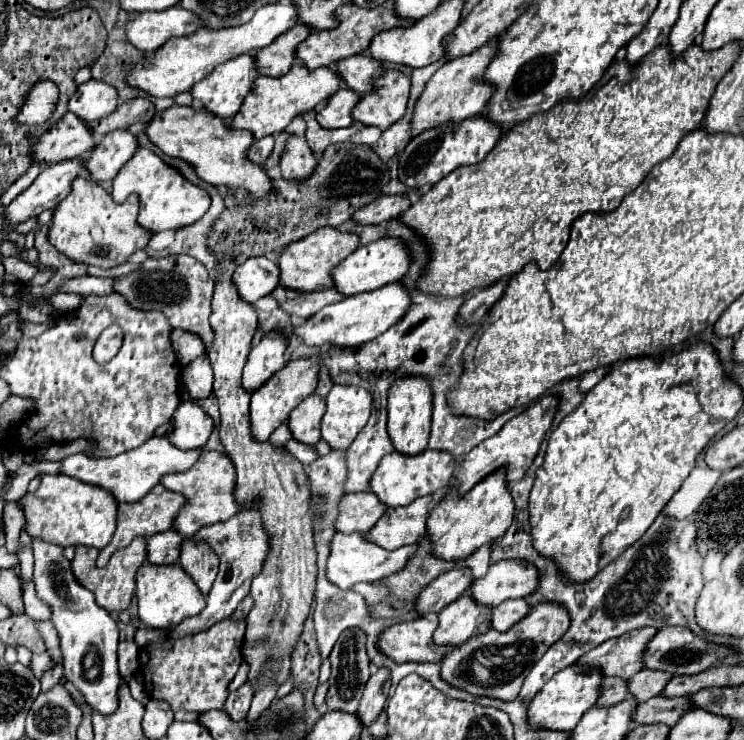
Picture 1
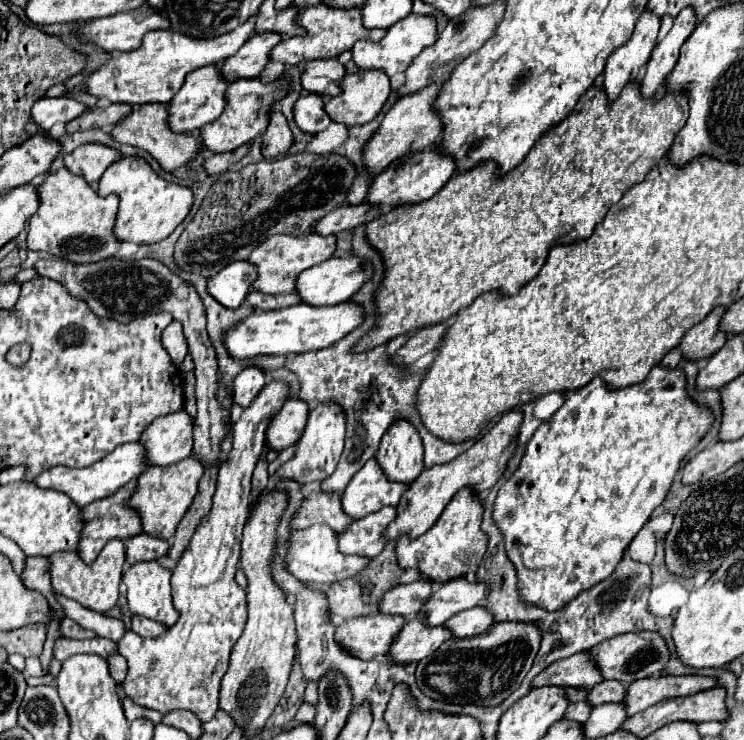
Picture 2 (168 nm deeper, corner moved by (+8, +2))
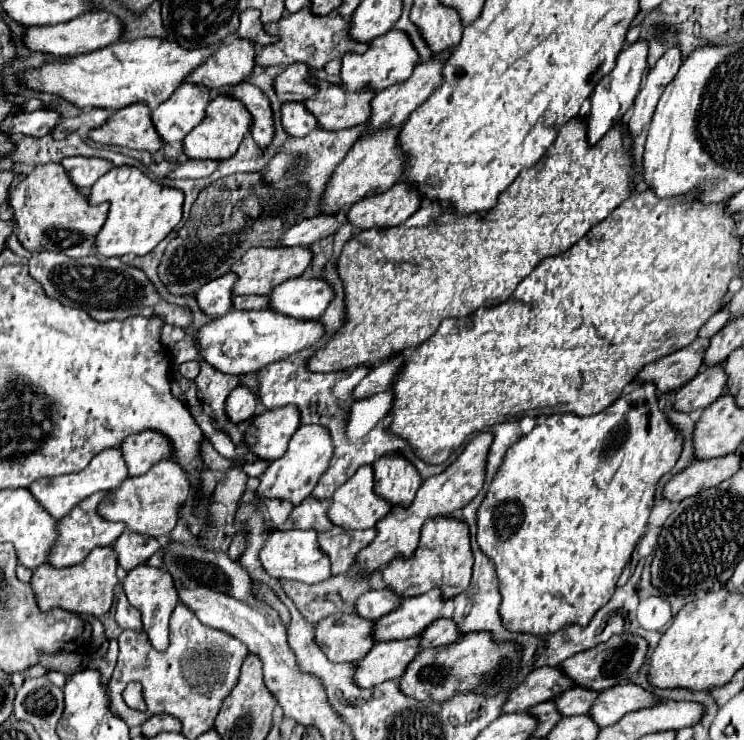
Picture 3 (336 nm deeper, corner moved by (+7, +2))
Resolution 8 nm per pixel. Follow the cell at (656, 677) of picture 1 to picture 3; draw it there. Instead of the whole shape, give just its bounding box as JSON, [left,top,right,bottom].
[553,688,597,716]

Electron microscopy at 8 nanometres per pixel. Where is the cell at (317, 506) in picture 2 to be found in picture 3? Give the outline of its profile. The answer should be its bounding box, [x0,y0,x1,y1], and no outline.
[279,496,333,532]

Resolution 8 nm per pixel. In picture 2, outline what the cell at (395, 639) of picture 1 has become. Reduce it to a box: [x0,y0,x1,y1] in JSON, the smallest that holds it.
[336,614,404,660]

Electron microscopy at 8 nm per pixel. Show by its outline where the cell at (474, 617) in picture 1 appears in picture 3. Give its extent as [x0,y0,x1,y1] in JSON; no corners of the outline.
[353,638,421,688]

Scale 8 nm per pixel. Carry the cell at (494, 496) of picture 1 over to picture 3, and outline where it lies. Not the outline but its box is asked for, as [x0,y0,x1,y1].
[383,518,473,600]

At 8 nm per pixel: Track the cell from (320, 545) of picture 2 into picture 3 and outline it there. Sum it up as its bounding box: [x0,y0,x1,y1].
[259,530,331,584]

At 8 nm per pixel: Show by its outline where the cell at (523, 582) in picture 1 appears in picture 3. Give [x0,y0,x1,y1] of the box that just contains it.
[373,588,443,640]

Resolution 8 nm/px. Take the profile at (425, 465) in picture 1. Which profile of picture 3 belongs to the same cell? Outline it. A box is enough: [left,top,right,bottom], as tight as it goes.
[327,466,389,530]

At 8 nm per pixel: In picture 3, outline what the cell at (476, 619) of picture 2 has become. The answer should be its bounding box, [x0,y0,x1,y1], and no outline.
[421,620,459,648]

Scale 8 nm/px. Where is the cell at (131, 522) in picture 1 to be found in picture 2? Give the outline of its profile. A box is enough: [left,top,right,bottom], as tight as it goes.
[78,480,142,564]

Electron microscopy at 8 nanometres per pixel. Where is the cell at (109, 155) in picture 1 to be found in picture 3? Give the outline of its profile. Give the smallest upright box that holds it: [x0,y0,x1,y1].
[63,158,113,190]

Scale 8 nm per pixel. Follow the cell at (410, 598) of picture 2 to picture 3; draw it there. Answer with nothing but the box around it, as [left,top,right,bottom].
[355,590,401,620]

